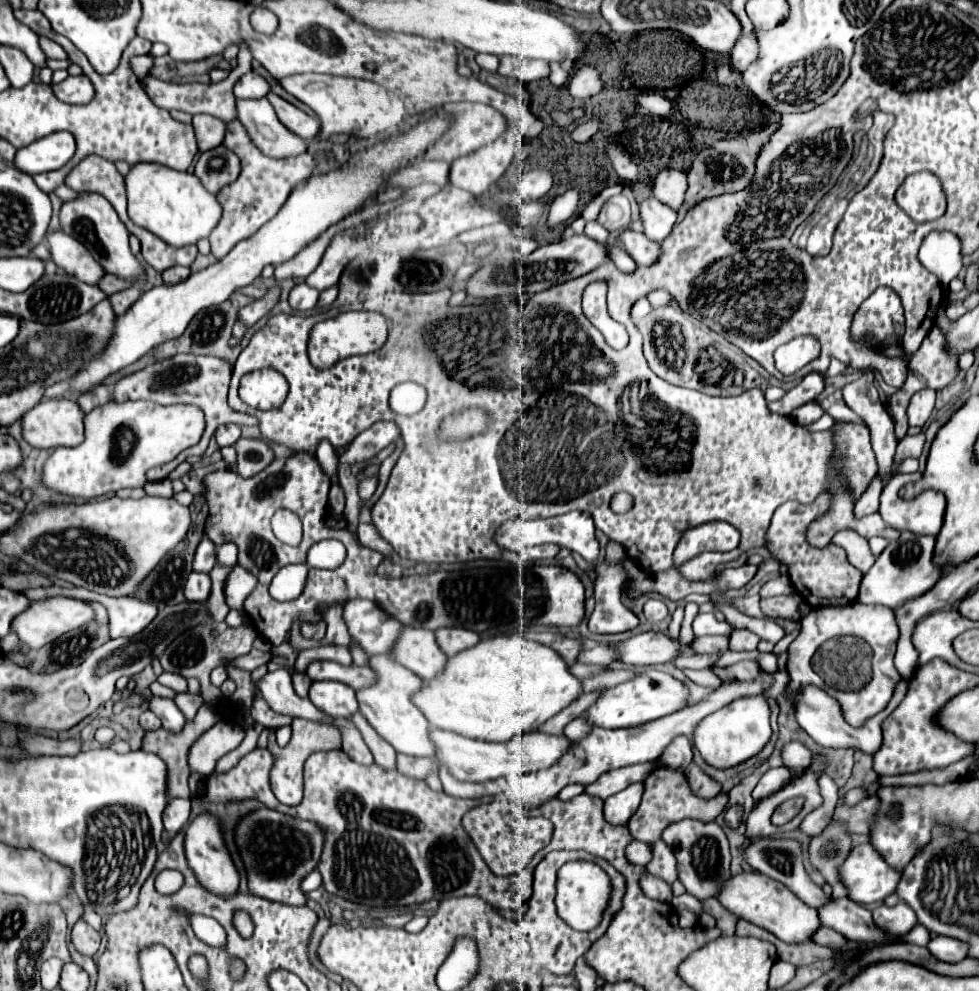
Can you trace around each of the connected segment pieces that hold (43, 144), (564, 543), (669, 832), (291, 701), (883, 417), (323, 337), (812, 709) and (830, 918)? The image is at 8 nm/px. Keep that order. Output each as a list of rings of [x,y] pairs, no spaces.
[[[55,132],[45,136],[15,154],[15,168],[25,174],[39,174],[61,168],[75,154],[75,138],[69,132]]]
[[[567,512],[555,518],[547,518],[547,520],[523,520],[523,518],[513,518],[503,522],[497,528],[495,534],[495,542],[505,548],[505,550],[513,550],[517,552],[517,542],[521,542],[523,546],[543,546],[543,544],[557,544],[559,548],[569,548],[571,552],[581,554],[585,560],[595,562],[595,558],[599,556],[599,544],[595,540],[595,524],[591,514],[587,512]]]
[[[685,818],[683,822],[673,822],[661,834],[661,840],[673,850],[677,858],[677,874],[689,894],[695,898],[715,898],[721,884],[731,876],[729,872],[729,844],[723,828],[717,822],[701,822],[693,818]]]
[[[285,668],[269,672],[261,680],[259,690],[261,690],[261,696],[269,702],[271,710],[277,710],[279,714],[289,714],[291,718],[305,718],[305,720],[335,726],[333,718],[317,710],[309,698],[299,698],[295,694],[291,684],[291,674]]]
[[[865,372],[859,380],[845,384],[843,388],[845,404],[859,414],[871,430],[872,449],[877,456],[877,476],[883,486],[891,478],[891,466],[895,462],[898,440],[893,434],[893,422],[879,400],[879,394],[873,386],[873,374]]]
[[[345,312],[337,318],[319,322],[311,330],[309,340],[309,358],[311,364],[319,370],[335,366],[339,360],[355,354],[367,354],[379,350],[387,340],[387,320],[377,312]]]
[[[901,680],[893,693],[893,696],[885,710],[879,712],[877,716],[869,718],[861,728],[853,728],[845,722],[843,712],[839,708],[839,702],[835,702],[825,690],[817,688],[817,686],[805,686],[795,694],[793,700],[793,708],[795,708],[795,718],[799,722],[799,726],[823,748],[857,748],[863,752],[875,752],[881,746],[881,722],[889,716],[889,712],[899,705],[899,700],[905,697],[908,688],[908,681]]]
[[[833,898],[831,902],[817,908],[821,926],[829,926],[835,932],[843,934],[849,940],[857,942],[893,942],[895,938],[883,934],[871,918],[871,912],[861,906],[853,904],[849,898]]]

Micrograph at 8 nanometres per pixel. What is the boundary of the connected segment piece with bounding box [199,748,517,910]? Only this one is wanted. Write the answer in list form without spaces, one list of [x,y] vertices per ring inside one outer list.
[[[255,748],[245,754],[235,768],[221,774],[211,774],[203,780],[203,792],[199,794],[211,804],[259,800],[267,808],[291,814],[303,820],[319,822],[325,830],[325,848],[317,870],[323,876],[323,886],[329,894],[343,896],[349,902],[361,902],[365,906],[411,906],[427,900],[443,900],[457,896],[481,896],[487,904],[497,910],[515,908],[511,906],[511,878],[495,876],[477,848],[465,834],[461,818],[469,808],[491,802],[491,798],[481,800],[461,800],[449,794],[433,792],[425,782],[411,780],[399,772],[387,772],[377,764],[361,766],[353,762],[343,750],[315,752],[305,762],[305,796],[297,806],[283,806],[275,800],[269,788],[271,754],[267,748]]]

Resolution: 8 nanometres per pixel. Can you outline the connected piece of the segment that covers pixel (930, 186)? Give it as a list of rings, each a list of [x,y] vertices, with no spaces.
[[[917,172],[911,174],[895,194],[897,206],[909,214],[915,222],[931,222],[941,217],[946,210],[943,186],[935,174]]]

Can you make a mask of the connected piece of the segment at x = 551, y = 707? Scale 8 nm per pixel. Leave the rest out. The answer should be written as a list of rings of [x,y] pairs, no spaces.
[[[521,634],[493,636],[477,642],[477,646],[471,646],[461,654],[451,656],[445,670],[437,674],[437,678],[425,680],[423,688],[413,694],[413,704],[425,714],[433,728],[487,742],[507,742],[521,732],[537,730],[545,720],[577,700],[581,680],[573,678],[567,668],[567,662],[557,652],[543,644],[525,640]]]

